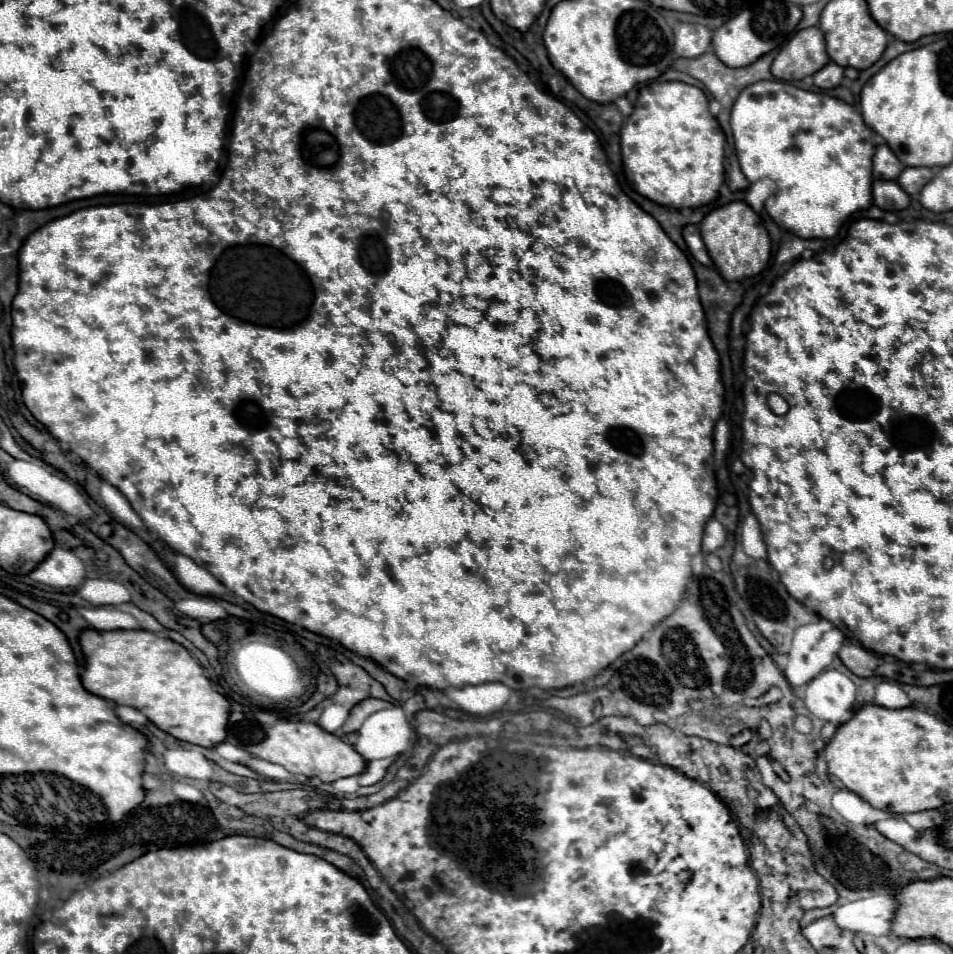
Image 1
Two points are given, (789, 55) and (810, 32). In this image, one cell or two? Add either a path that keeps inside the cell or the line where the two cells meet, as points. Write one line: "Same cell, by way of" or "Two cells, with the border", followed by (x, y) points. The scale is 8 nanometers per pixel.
Same cell, by way of (799, 43)

